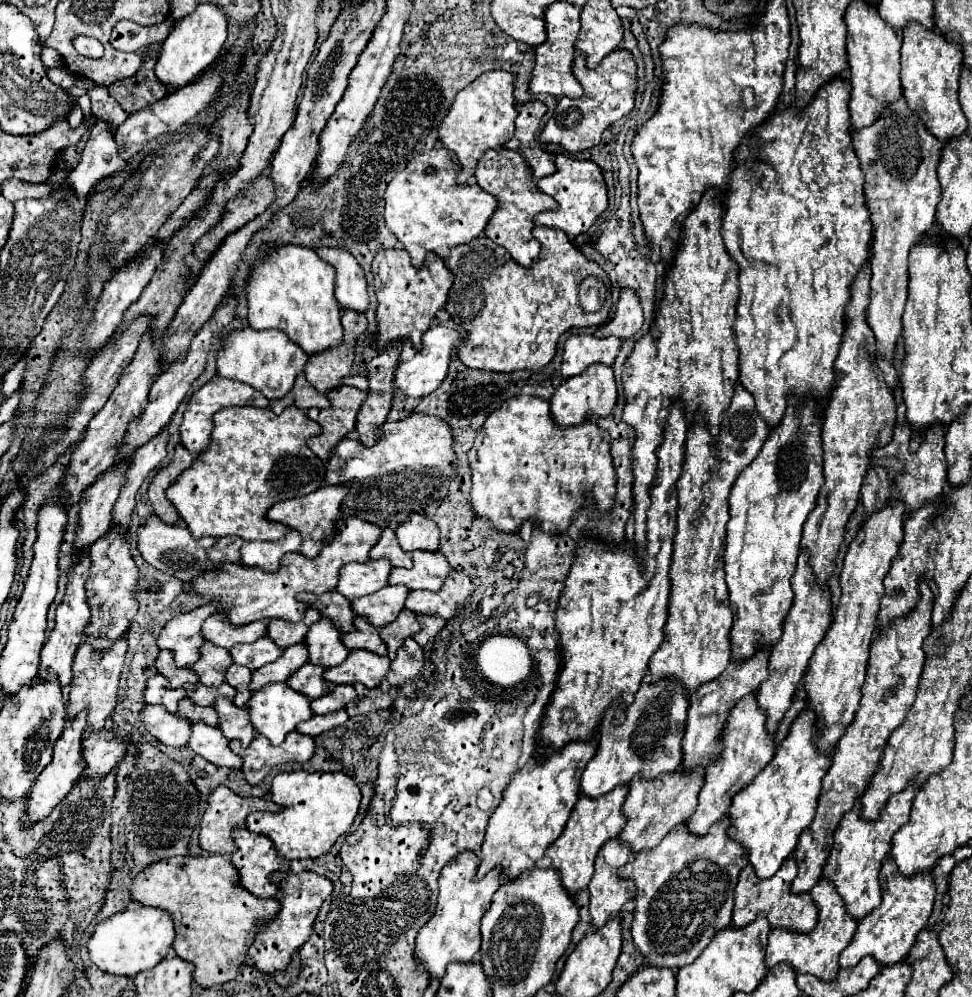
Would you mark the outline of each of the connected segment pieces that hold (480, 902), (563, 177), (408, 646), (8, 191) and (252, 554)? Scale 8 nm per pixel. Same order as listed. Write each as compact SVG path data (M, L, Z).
M464 850L440 872L436 912L416 938L416 956L422 960L426 972L430 972L430 978L440 980L450 962L472 962L480 950L480 920L492 904L492 894L500 886L500 868L490 870L482 880L474 880L478 862L480 858L476 852Z
M556 154L554 164L556 164L556 172L540 178L536 182L536 186L540 188L540 192L550 194L558 202L558 208L540 212L540 216L536 216L536 220L534 220L534 224L558 228L564 234L568 234L570 238L576 238L578 234L586 232L594 224L594 220L608 208L604 176L602 176L602 170L598 168L598 164L594 164L590 160L578 160L578 158L572 158L566 154Z
M406 638L404 644L398 648L396 658L390 662L390 670L384 680L390 686L402 686L404 682L416 678L422 666L424 666L422 648L412 638Z
M4 180L4 184L2 184L2 196L10 202L24 198L24 196L42 198L42 196L48 196L50 192L52 192L52 188L46 184L26 184L20 180Z
M290 530L284 538L274 542L244 542L240 548L244 566L258 566L274 570L280 566L280 558L288 552L296 552L302 540L296 530Z

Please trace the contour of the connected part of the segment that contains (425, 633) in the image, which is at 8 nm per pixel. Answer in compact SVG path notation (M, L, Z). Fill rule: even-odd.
M418 614L416 616L418 624L420 624L420 632L416 632L414 640L420 644L420 646L426 646L432 638L436 638L436 634L444 628L446 620L440 618L440 616L432 616L432 614Z

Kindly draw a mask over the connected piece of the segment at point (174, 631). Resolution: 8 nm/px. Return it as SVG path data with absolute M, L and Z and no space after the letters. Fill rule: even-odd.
M208 602L200 608L194 608L192 612L178 614L172 618L160 632L156 646L166 648L174 654L176 666L188 666L198 660L198 648L202 646L200 628L208 616L216 612L216 604Z

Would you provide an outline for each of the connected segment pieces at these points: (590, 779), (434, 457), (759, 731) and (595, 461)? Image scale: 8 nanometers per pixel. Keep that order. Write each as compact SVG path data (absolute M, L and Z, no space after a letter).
M658 680L656 684L640 684L632 706L626 708L626 720L620 726L612 724L612 708L608 708L598 730L598 752L582 772L582 794L598 798L612 788L628 784L632 776L640 774L644 780L654 780L662 772L680 766L680 740L684 738L688 694L676 680Z
M410 414L408 418L402 418L398 422L386 422L382 426L380 440L366 448L358 440L340 440L336 448L332 450L332 456L326 462L326 476L324 484L336 486L336 484L348 484L350 490L342 502L342 512L350 516L358 516L370 524L376 524L380 528L396 528L404 520L410 518L414 512L424 512L430 504L438 502L440 496L446 496L448 484L456 476L456 454L452 450L452 430L442 420L436 420L434 416L424 414Z
M756 694L744 696L744 700L740 700L740 704L736 704L736 708L732 710L732 716L728 716L728 724L724 726L724 752L720 752L720 760L712 762L706 768L706 780L698 796L696 812L688 820L688 830L696 836L704 836L716 820L728 814L734 794L754 780L754 776L772 760L774 750L774 734L766 730L766 714L756 702Z
M520 394L520 396L514 396L512 400L506 400L500 408L496 408L484 422L484 426L478 430L478 436L474 440L474 446L472 450L468 452L468 460L470 460L470 470L472 470L472 492L470 492L470 500L472 500L472 506L476 510L476 514L480 518L486 518L492 522L492 526L498 530L498 532L518 532L518 528L522 526L522 522L526 520L532 520L536 524L552 524L556 528L556 532L564 532L570 522L572 522L572 516L576 514L576 510L584 504L584 492L586 490L592 490L594 492L594 498L596 498L596 504L600 508L600 512L608 512L612 508L612 500L614 500L614 494L616 494L616 474L614 474L614 466L612 466L612 458L610 458L610 436L606 434L606 430L598 428L596 422L590 422L588 424L578 424L576 428L560 428L554 420L552 420L552 414L550 414L550 402L548 400L542 400L542 398L536 398L536 396L526 396L526 394Z

